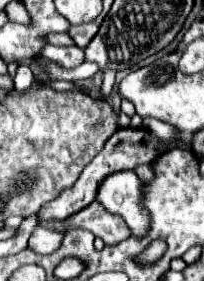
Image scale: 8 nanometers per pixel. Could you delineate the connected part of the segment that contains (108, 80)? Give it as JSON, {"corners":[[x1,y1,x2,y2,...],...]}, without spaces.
{"corners":[[104,69,102,70,103,74,103,83,101,86,101,90,99,90,100,96,108,96,115,84,115,75,116,72,112,71,111,69]]}

